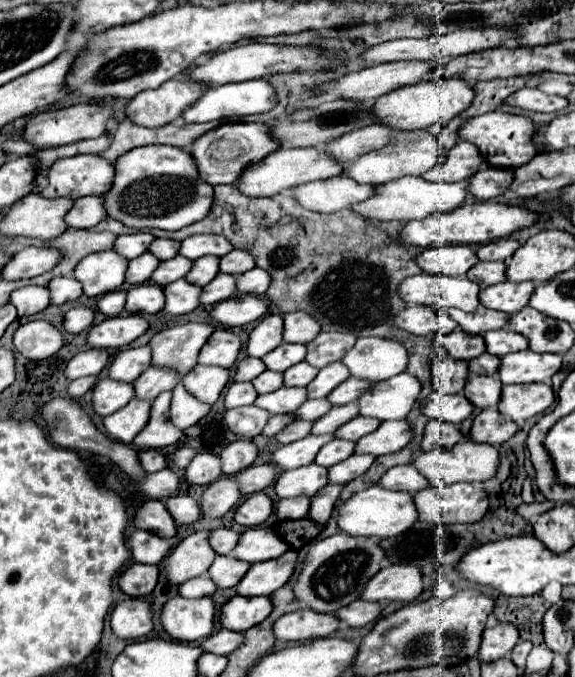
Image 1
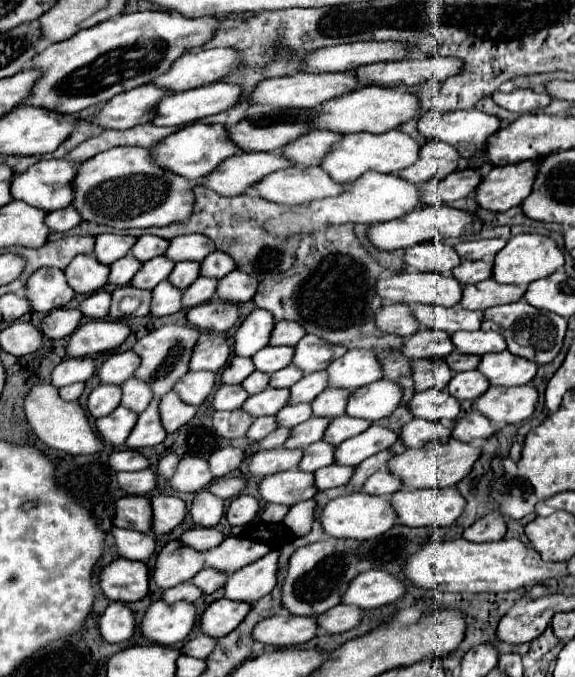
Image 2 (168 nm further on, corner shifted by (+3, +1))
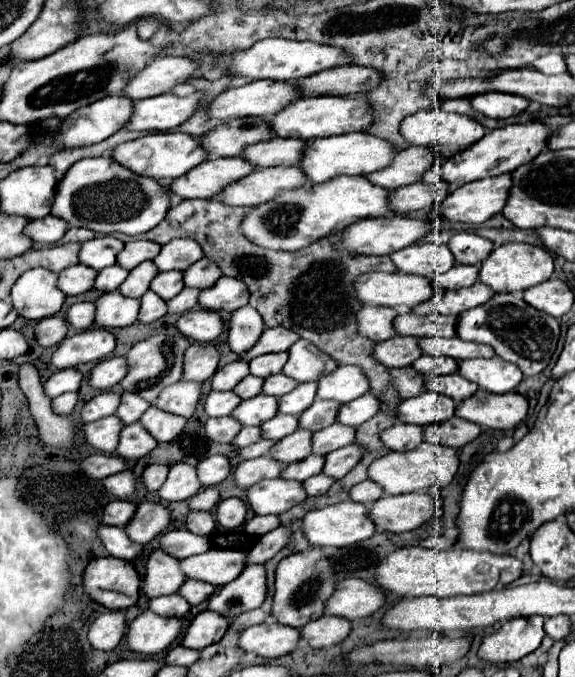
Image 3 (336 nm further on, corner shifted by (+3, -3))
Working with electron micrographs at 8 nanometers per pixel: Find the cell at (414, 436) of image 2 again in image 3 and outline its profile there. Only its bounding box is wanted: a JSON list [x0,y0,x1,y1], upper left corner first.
[382,424,424,452]

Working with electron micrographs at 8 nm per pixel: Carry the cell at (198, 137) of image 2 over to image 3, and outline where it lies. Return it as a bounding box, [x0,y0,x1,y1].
[112,132,208,180]

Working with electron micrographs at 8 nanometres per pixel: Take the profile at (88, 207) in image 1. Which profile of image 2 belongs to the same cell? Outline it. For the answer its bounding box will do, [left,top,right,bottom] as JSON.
[44,206,82,232]

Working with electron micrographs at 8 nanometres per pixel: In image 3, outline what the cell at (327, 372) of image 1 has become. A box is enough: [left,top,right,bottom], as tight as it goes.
[278,382,316,414]

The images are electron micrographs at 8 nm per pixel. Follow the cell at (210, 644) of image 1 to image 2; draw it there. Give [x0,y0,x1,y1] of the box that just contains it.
[182,634,214,658]

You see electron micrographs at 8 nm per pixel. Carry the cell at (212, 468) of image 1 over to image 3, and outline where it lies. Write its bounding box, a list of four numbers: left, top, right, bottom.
[158,464,202,498]

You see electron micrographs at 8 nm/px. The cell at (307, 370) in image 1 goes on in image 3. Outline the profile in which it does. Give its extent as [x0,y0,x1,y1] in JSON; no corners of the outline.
[262,374,296,396]

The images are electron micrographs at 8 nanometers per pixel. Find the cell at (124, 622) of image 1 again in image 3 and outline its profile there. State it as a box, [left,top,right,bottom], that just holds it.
[88,610,126,650]

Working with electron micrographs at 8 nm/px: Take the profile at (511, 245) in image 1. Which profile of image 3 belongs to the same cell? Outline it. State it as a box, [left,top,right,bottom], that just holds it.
[448,232,494,264]

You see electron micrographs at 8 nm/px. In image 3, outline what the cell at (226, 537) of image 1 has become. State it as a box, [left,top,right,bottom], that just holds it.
[160,530,212,560]

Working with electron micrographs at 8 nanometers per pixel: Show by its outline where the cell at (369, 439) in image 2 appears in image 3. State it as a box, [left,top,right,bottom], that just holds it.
[322,442,366,480]

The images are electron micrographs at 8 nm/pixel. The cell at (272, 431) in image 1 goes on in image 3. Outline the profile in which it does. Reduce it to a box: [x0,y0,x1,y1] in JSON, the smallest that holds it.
[232,426,262,448]

